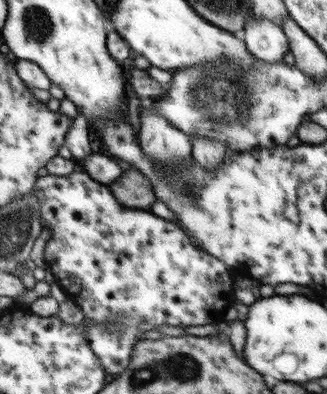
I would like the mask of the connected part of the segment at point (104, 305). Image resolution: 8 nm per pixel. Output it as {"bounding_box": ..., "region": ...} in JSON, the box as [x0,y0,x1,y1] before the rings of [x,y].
{"bounding_box":[33,171,237,375],"region":[[[74,171],[65,176],[52,174],[47,174],[44,177],[40,176],[33,192],[36,197],[40,197],[38,201],[40,204],[41,227],[48,227],[50,230],[50,238],[46,241],[44,248],[45,265],[52,271],[62,291],[82,309],[85,319],[91,321],[86,335],[87,342],[91,345],[92,352],[95,352],[96,356],[100,357],[100,362],[104,364],[104,370],[108,374],[120,375],[130,367],[131,357],[135,351],[135,343],[143,339],[141,336],[142,331],[156,329],[159,325],[186,327],[189,325],[210,325],[210,323],[218,324],[223,320],[226,310],[237,302],[236,296],[234,296],[235,276],[225,263],[194,246],[185,231],[173,221],[160,218],[149,209],[140,210],[124,207],[115,198],[115,194],[107,184],[102,184],[99,180],[92,179],[87,172]]]}

